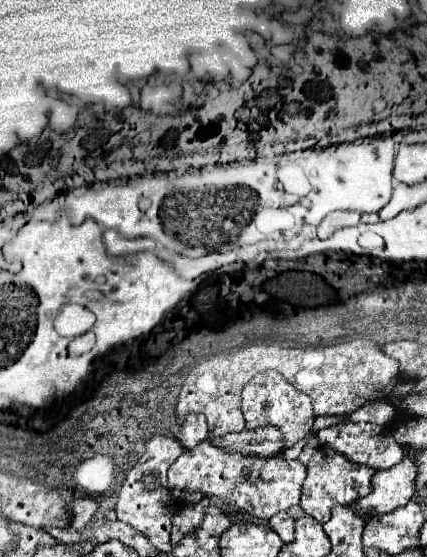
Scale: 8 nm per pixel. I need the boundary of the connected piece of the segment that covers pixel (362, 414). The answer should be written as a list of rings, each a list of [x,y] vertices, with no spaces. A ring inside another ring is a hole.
[[[371,401],[348,415],[345,421],[354,423],[369,422],[380,426],[387,426],[394,419],[395,412],[394,406],[386,401]]]

